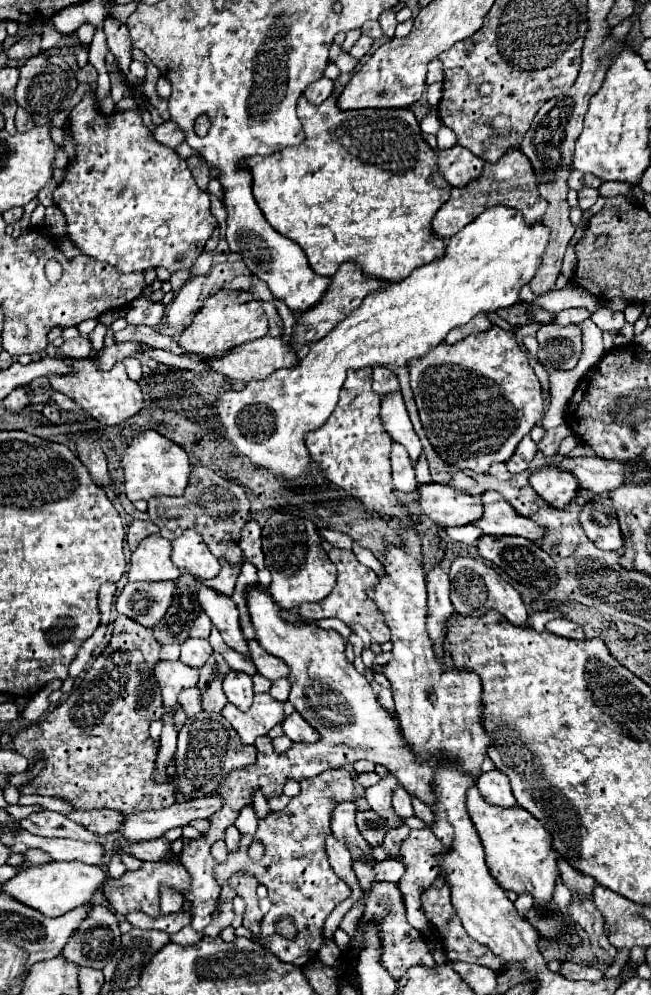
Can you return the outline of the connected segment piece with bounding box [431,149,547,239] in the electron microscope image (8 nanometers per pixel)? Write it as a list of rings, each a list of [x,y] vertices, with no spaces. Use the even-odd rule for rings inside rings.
[[[511,149],[509,153],[505,153],[495,165],[485,163],[483,175],[477,181],[471,181],[469,187],[451,189],[449,201],[433,217],[431,231],[441,239],[449,239],[457,233],[457,229],[463,229],[469,221],[477,219],[477,215],[481,215],[487,207],[493,207],[493,205],[505,205],[511,209],[519,209],[523,213],[525,223],[531,227],[535,223],[539,223],[547,211],[547,203],[541,199],[541,195],[537,191],[535,171],[533,171],[529,159],[517,149]]]

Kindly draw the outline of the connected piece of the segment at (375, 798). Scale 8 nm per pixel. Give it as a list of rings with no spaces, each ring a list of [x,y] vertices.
[[[389,773],[385,779],[379,781],[379,785],[373,785],[365,791],[365,797],[367,797],[371,809],[387,823],[387,829],[395,829],[395,827],[403,825],[403,819],[391,807],[389,793],[393,791],[395,785],[397,785],[397,779]]]

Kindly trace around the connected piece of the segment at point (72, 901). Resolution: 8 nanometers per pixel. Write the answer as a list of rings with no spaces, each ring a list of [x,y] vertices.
[[[53,861],[49,865],[19,869],[13,879],[3,883],[3,893],[27,907],[45,913],[47,917],[59,917],[75,907],[81,907],[83,903],[89,903],[103,881],[105,871],[101,867],[85,865],[79,861]]]

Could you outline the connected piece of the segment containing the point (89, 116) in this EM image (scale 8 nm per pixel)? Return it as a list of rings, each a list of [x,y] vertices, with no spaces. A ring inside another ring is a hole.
[[[95,93],[83,97],[75,109],[71,111],[69,115],[69,133],[75,141],[75,157],[69,161],[67,165],[67,171],[65,171],[65,179],[57,185],[57,189],[53,191],[53,201],[55,205],[63,211],[65,219],[67,219],[67,235],[69,239],[73,241],[75,247],[81,249],[81,253],[93,257],[93,259],[99,259],[99,261],[107,261],[109,265],[113,265],[119,273],[135,273],[135,271],[147,271],[147,269],[157,269],[157,267],[165,267],[169,273],[175,273],[175,271],[189,271],[197,257],[203,253],[205,249],[205,243],[207,239],[211,237],[211,233],[215,231],[217,227],[217,221],[209,209],[209,195],[205,191],[201,191],[191,175],[191,171],[187,169],[187,163],[185,159],[181,159],[173,149],[157,143],[153,139],[153,135],[149,133],[149,129],[143,125],[143,119],[141,115],[137,113],[137,109],[131,109],[131,111],[117,111],[117,113],[111,113],[111,115],[105,115],[97,109],[97,101],[95,101]]]

